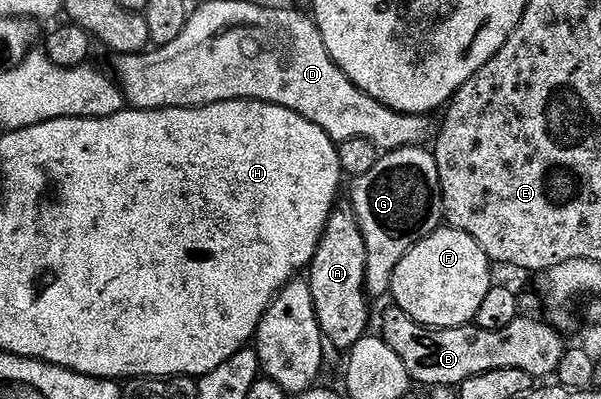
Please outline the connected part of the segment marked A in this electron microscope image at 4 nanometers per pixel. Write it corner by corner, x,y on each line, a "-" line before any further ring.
341,211
334,212
307,270
307,280
315,299
321,332
337,345
352,347
366,336
369,301
365,298
365,264
368,261
371,255
365,249
365,236
357,225
357,216
352,211
346,212
346,217

